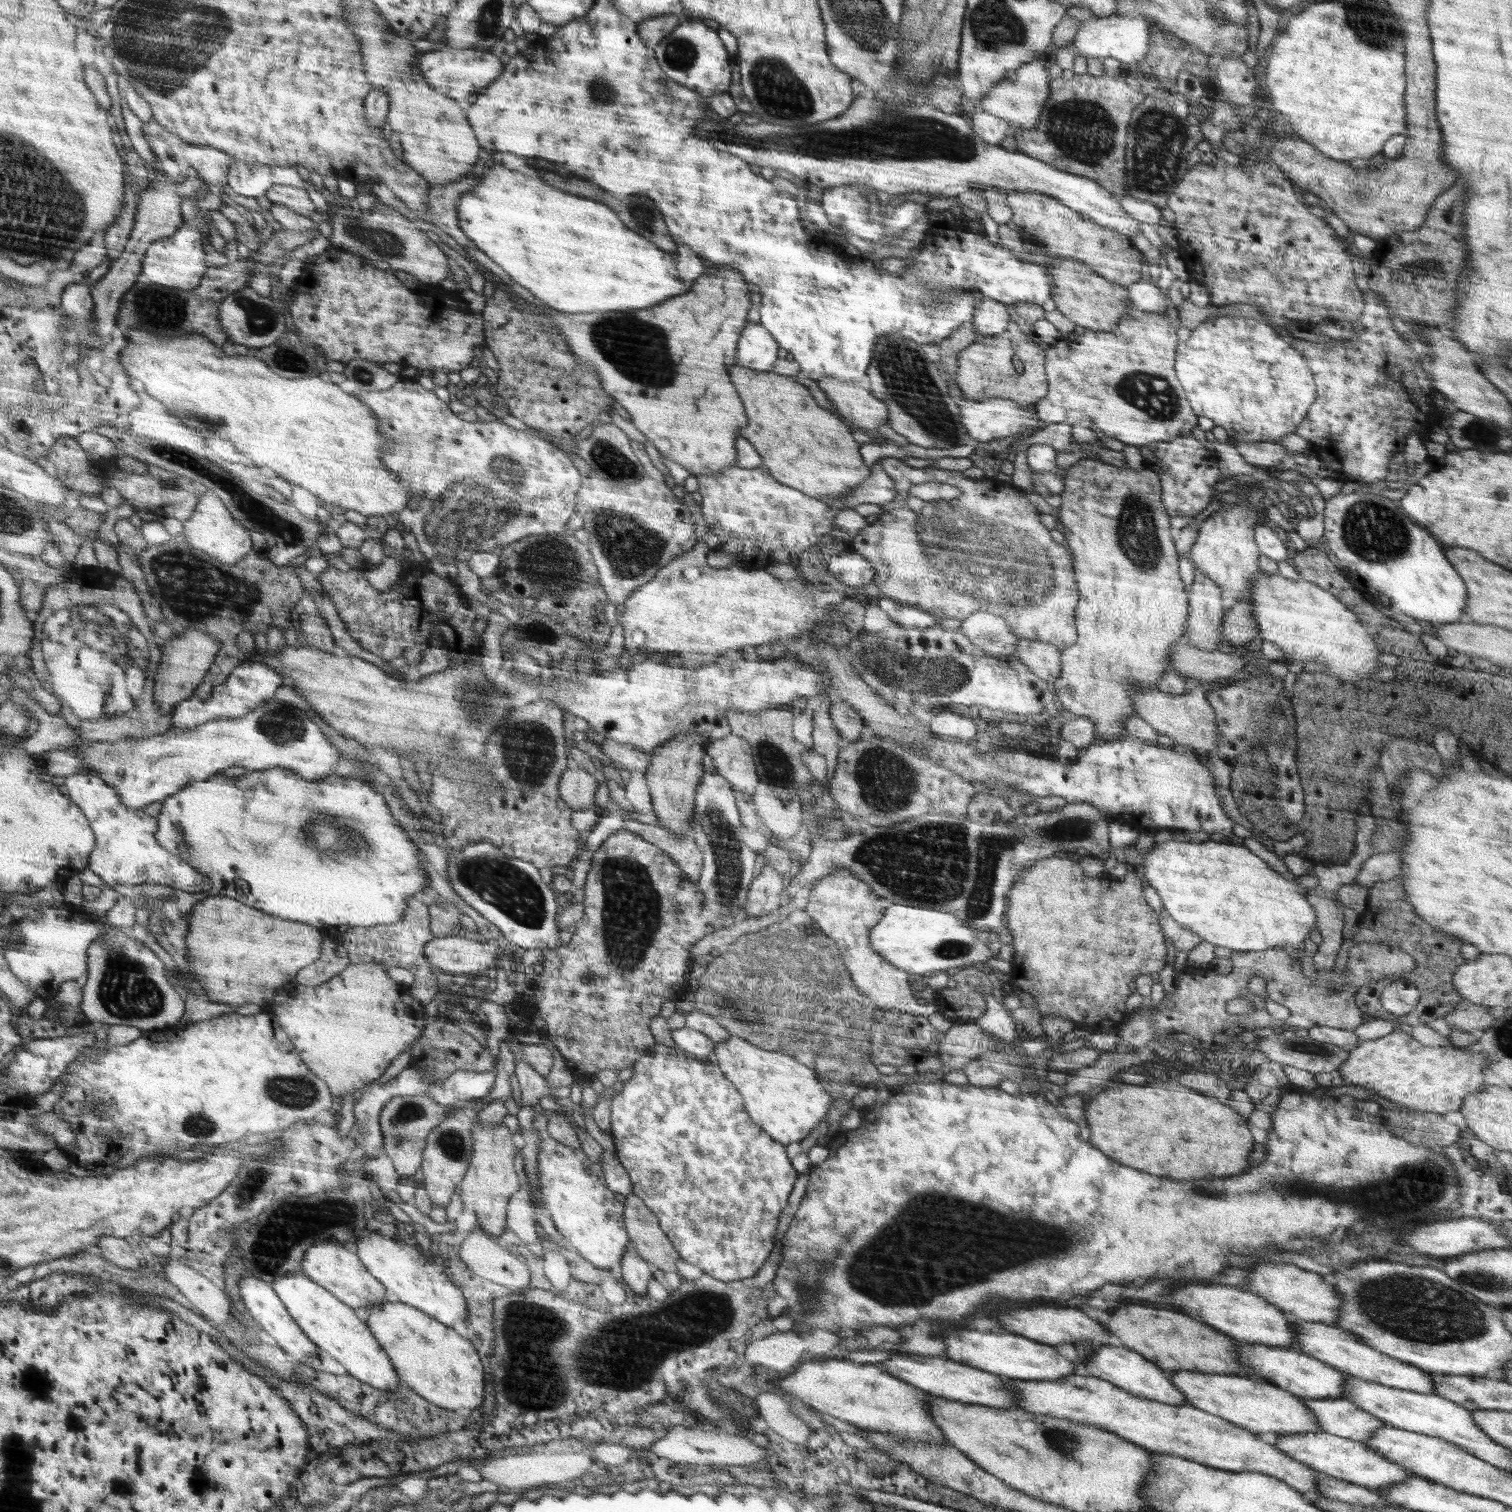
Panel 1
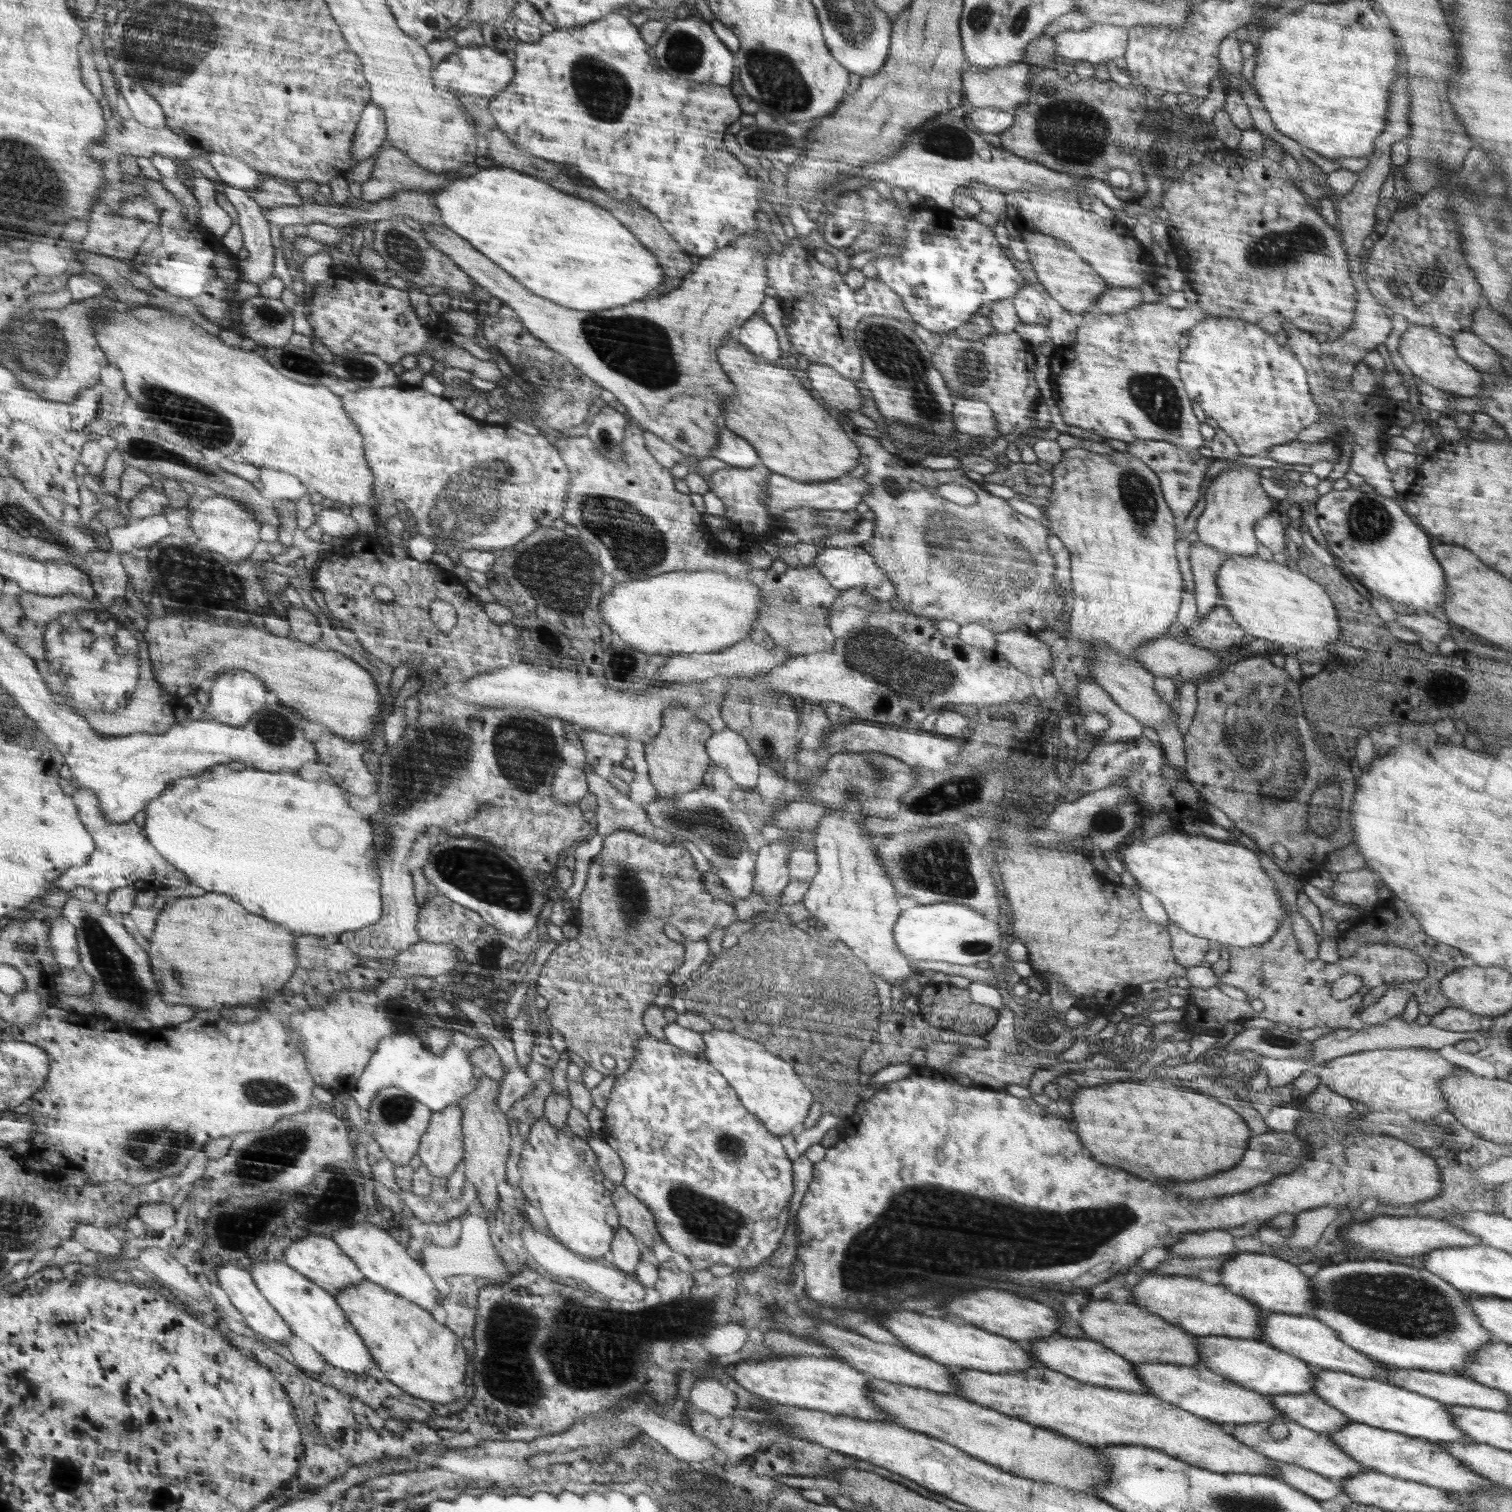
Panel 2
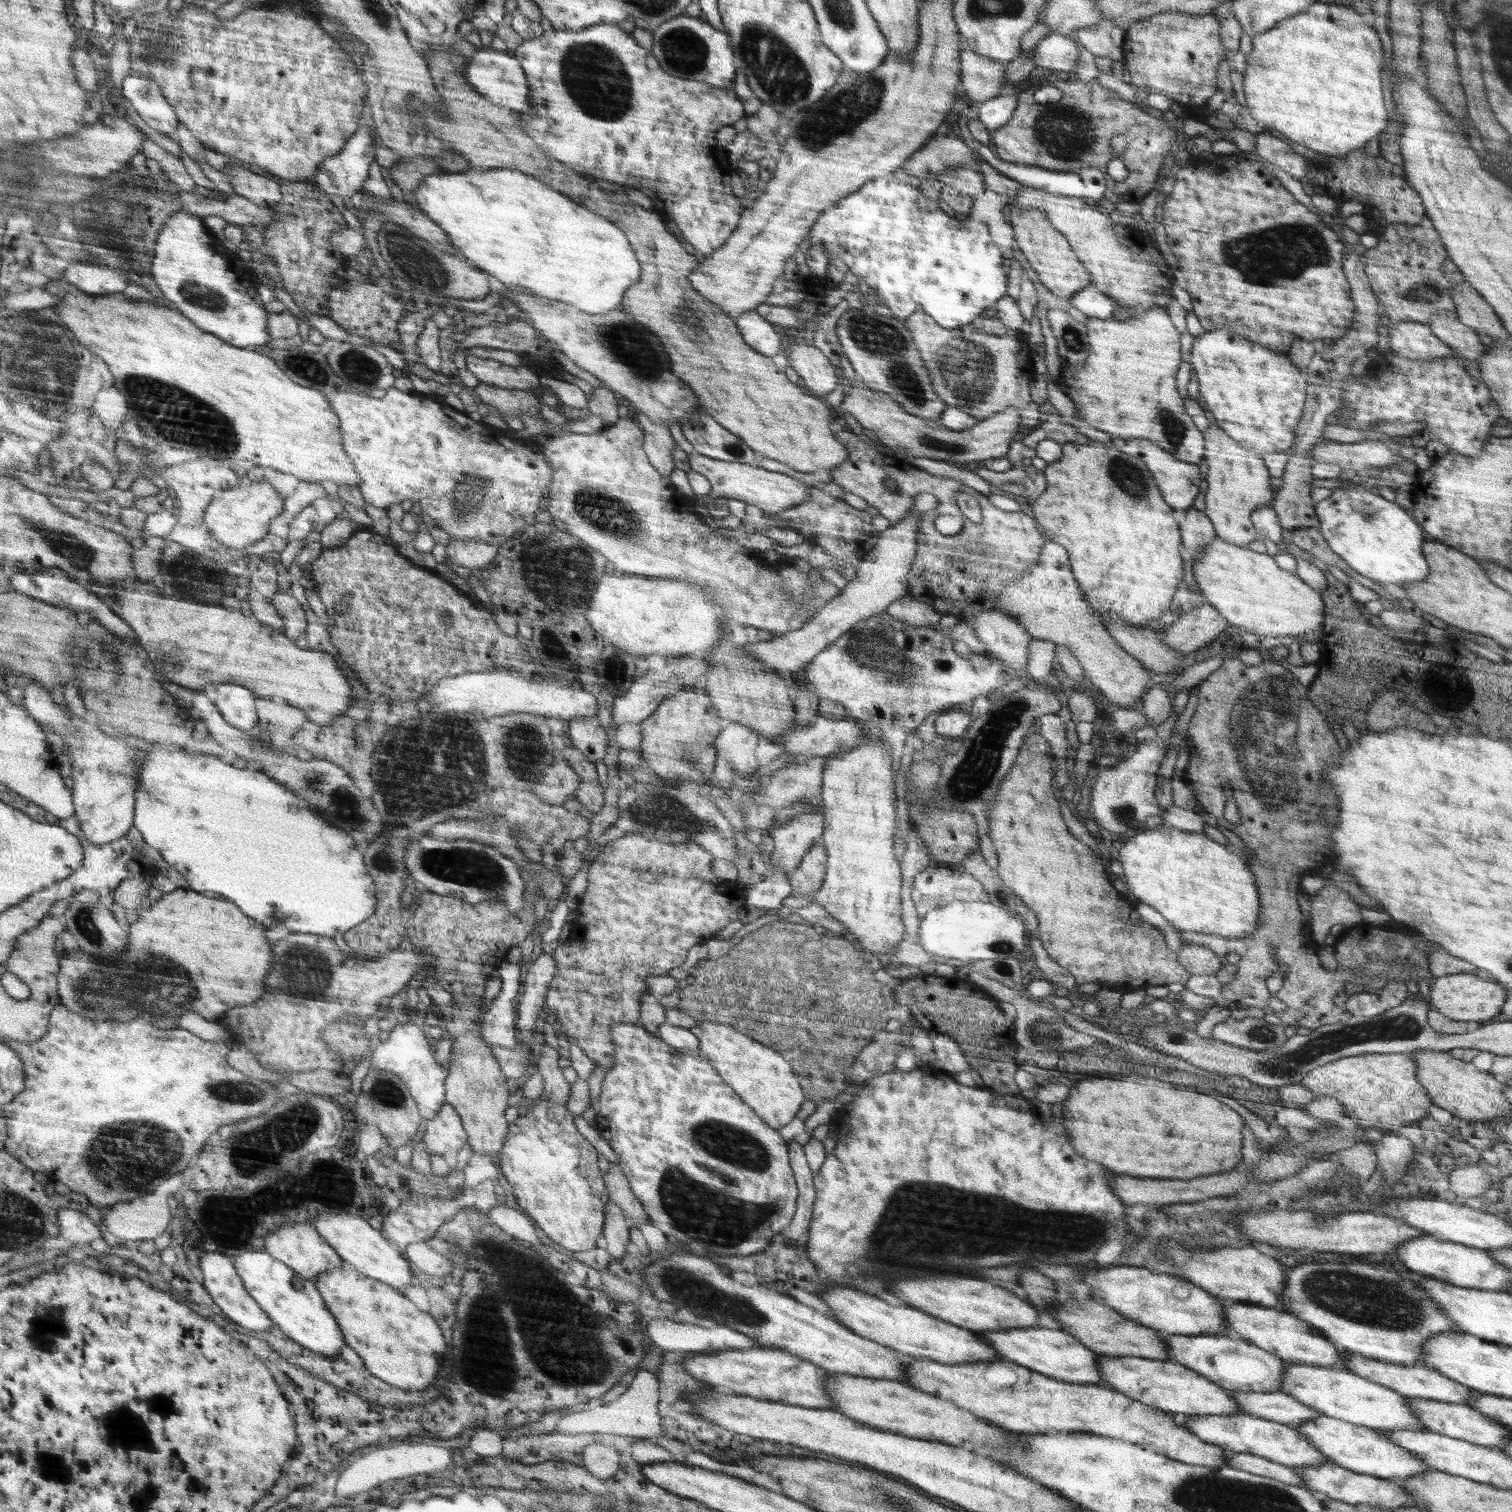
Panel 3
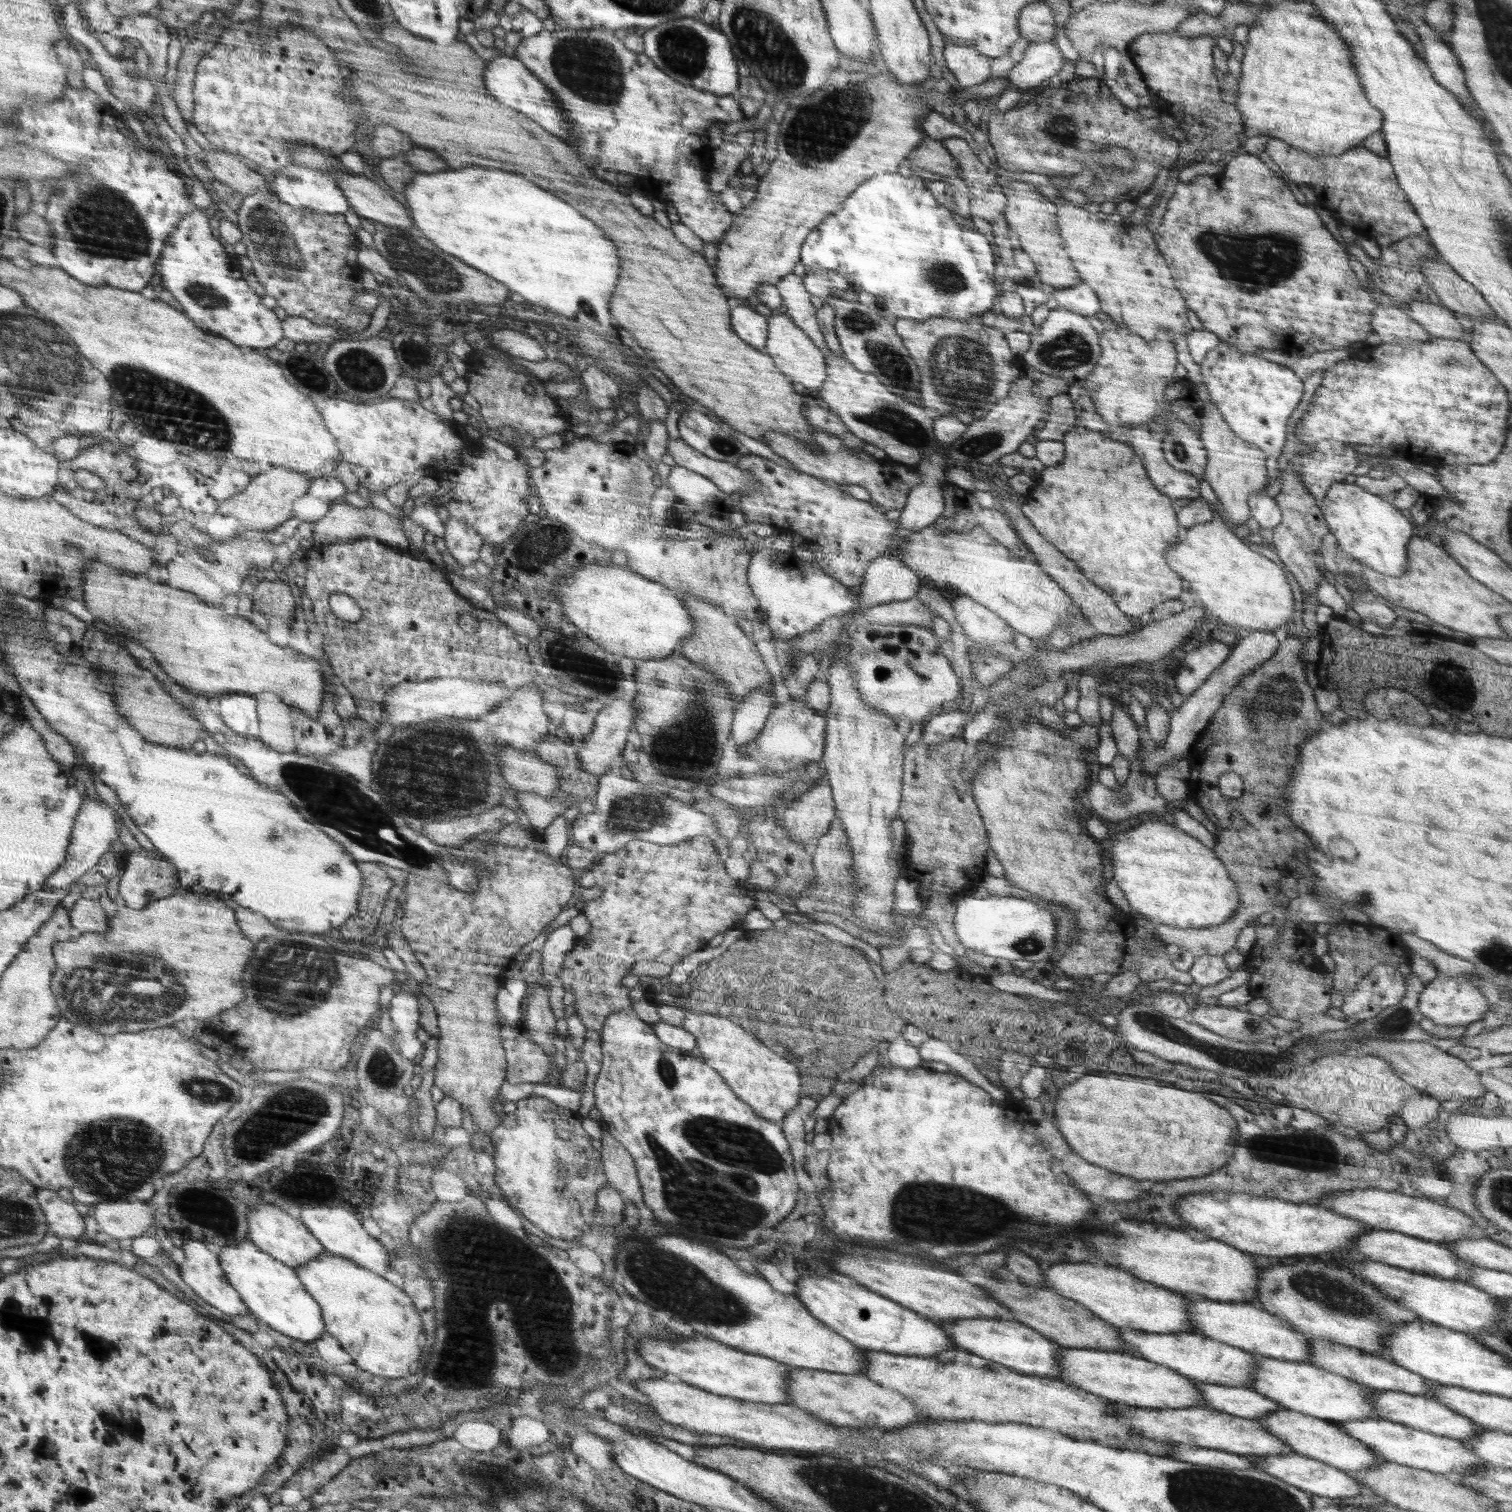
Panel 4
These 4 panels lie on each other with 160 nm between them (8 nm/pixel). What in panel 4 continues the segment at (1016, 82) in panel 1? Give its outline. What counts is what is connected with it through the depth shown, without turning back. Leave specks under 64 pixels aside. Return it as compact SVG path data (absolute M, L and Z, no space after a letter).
M954 44L943 52L946 66L962 88L982 84L992 77L993 58L984 55L975 46Z

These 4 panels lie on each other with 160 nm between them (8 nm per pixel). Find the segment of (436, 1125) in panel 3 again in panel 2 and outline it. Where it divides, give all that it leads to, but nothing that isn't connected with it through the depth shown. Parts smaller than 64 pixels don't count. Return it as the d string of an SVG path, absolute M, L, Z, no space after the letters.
M456 1103L436 1111L430 1120L430 1130L422 1135L418 1156L432 1178L448 1179L465 1157L464 1132L461 1128L463 1112Z

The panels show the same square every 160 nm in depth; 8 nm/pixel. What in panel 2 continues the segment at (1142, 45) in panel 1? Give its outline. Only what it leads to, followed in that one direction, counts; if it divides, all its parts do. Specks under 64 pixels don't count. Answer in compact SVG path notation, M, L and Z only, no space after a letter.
M1091 23L1086 30L1062 31L1053 39L1058 61L1067 63L1070 68L1078 61L1096 65L1124 56L1129 29L1114 24Z

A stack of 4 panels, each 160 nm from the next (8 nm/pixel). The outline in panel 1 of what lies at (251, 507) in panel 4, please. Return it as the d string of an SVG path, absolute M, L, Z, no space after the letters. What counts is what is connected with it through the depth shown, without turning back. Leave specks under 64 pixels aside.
M214 492L200 496L200 502L194 511L194 516L185 522L186 540L192 546L215 556L226 563L230 568L241 558L248 555L252 550L252 540L242 524L238 524L238 519L233 512L226 506L221 496L216 496Z

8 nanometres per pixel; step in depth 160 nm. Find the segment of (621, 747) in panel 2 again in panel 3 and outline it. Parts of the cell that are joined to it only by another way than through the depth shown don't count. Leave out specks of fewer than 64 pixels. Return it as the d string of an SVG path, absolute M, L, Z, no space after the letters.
M597 716L574 718L567 722L572 744L593 763L602 760L606 754L608 737Z

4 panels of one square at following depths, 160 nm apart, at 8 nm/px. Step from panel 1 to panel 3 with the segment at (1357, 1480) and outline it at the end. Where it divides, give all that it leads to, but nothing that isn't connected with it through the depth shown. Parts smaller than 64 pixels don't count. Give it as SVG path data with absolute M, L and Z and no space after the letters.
M1242 1414L1194 1415L1184 1420L1184 1426L1200 1440L1216 1444L1237 1453L1250 1453L1289 1467L1318 1466L1330 1462L1312 1443L1292 1426Z

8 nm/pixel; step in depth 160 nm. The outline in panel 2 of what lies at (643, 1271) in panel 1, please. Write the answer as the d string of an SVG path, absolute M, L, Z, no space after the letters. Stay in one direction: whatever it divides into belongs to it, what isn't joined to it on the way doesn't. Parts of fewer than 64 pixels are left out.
M622 1227L614 1233L612 1252L612 1265L621 1272L636 1276L638 1261L641 1259L642 1245L627 1228Z

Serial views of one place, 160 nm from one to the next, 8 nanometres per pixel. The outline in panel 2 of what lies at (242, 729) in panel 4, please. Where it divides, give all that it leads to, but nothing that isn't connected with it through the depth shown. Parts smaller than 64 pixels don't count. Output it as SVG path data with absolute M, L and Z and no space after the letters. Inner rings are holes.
M234 670L226 675L219 676L213 688L214 698L212 704L208 708L208 712L196 695L185 699L185 706L188 708L189 721L198 720L218 720L231 726L244 726L250 721L255 713L258 713L266 706L266 698L270 692L266 689L266 684L262 683L262 679L258 679L256 675L242 670ZM192 708L192 712L190 712Z

